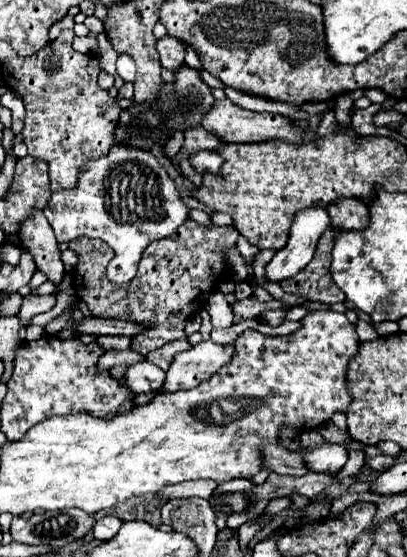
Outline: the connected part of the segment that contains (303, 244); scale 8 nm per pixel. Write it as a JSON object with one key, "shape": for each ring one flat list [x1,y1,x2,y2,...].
{"shape":[[311,206,295,214,289,242,285,248,277,250,273,260,267,264,265,278,269,282,283,282,297,272,301,272,313,258,319,236,331,228,327,210,321,206]]}

